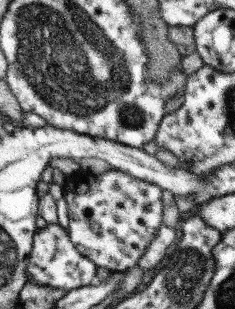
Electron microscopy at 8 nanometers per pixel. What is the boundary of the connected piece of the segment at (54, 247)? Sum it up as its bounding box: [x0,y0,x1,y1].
[27,224,96,293]

